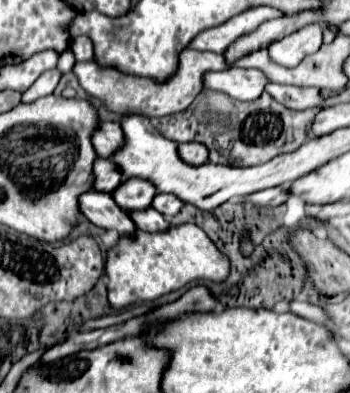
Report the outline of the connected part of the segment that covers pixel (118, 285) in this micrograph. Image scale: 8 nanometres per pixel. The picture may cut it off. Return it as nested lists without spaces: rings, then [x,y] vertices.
[[[192,223],[174,225],[162,233],[138,231],[134,237],[120,237],[118,243],[106,251],[108,301],[114,309],[136,303],[152,303],[194,279],[224,281],[228,273],[228,259],[214,247],[206,233]]]

